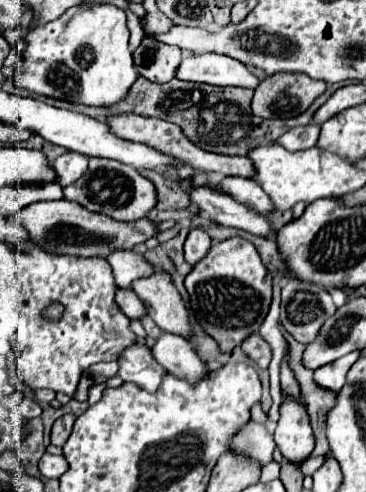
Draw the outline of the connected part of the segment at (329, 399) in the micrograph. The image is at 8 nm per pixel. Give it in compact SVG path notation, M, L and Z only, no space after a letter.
M280 326L280 332L288 342L288 362L292 362L292 372L296 374L296 380L300 382L300 390L302 390L306 406L308 406L308 416L310 416L310 424L314 430L314 438L316 438L316 446L312 450L312 456L326 454L328 452L328 440L324 434L324 424L326 424L328 410L334 406L336 394L324 390L322 386L316 386L316 382L312 378L314 372L308 370L302 362L304 344L298 344L296 340L292 340L282 326Z

